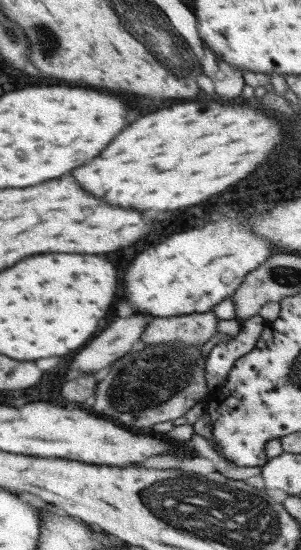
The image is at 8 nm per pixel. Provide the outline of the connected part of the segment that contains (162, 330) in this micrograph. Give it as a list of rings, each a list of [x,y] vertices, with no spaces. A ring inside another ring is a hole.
[[[213,308],[205,313],[177,315],[177,317],[157,317],[143,331],[141,345],[177,344],[204,345],[217,331],[219,319]]]

